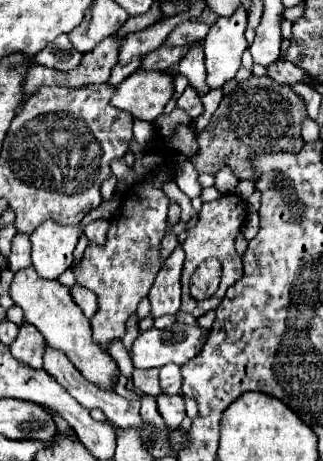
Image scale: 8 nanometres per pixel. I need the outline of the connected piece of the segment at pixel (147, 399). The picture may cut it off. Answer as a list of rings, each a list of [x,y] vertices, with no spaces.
[[[142,394],[142,400],[140,400],[142,408],[140,408],[140,414],[144,414],[144,422],[152,422],[152,426],[156,426],[156,430],[168,430],[164,426],[164,420],[160,418],[160,412],[156,408],[156,398],[150,396],[150,394]]]

